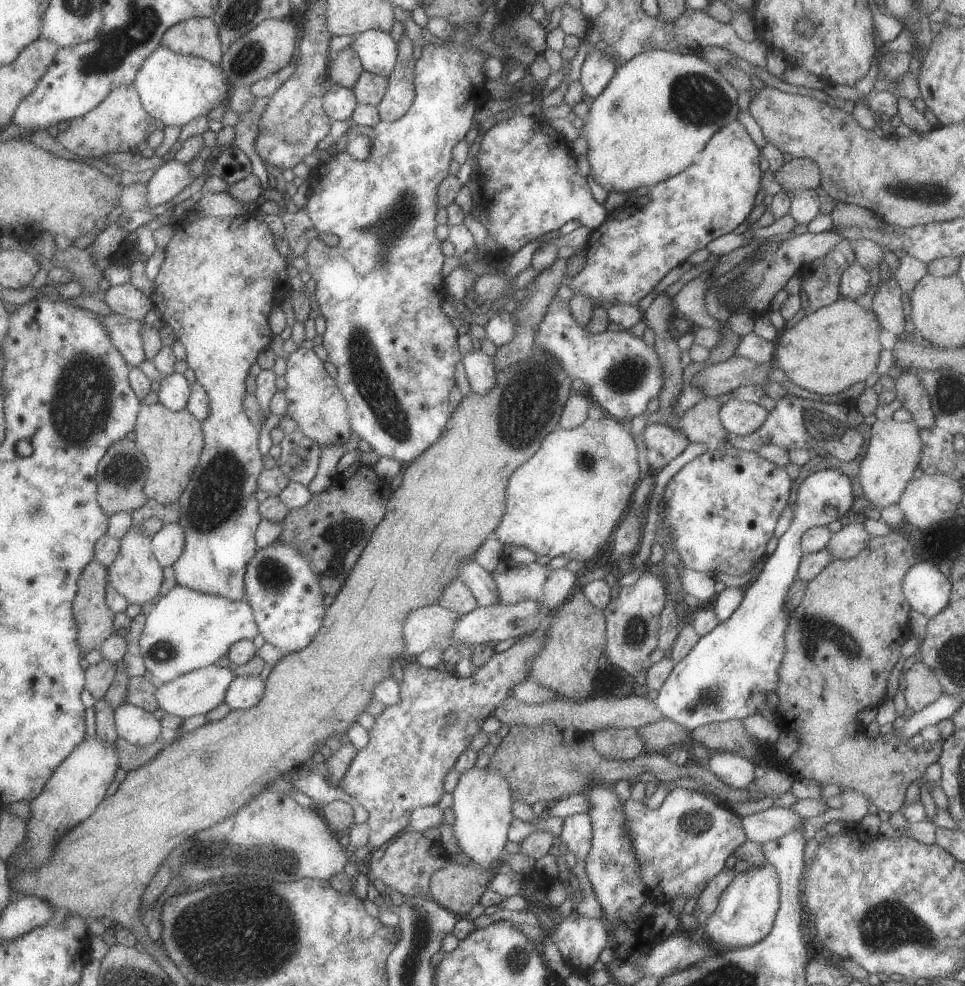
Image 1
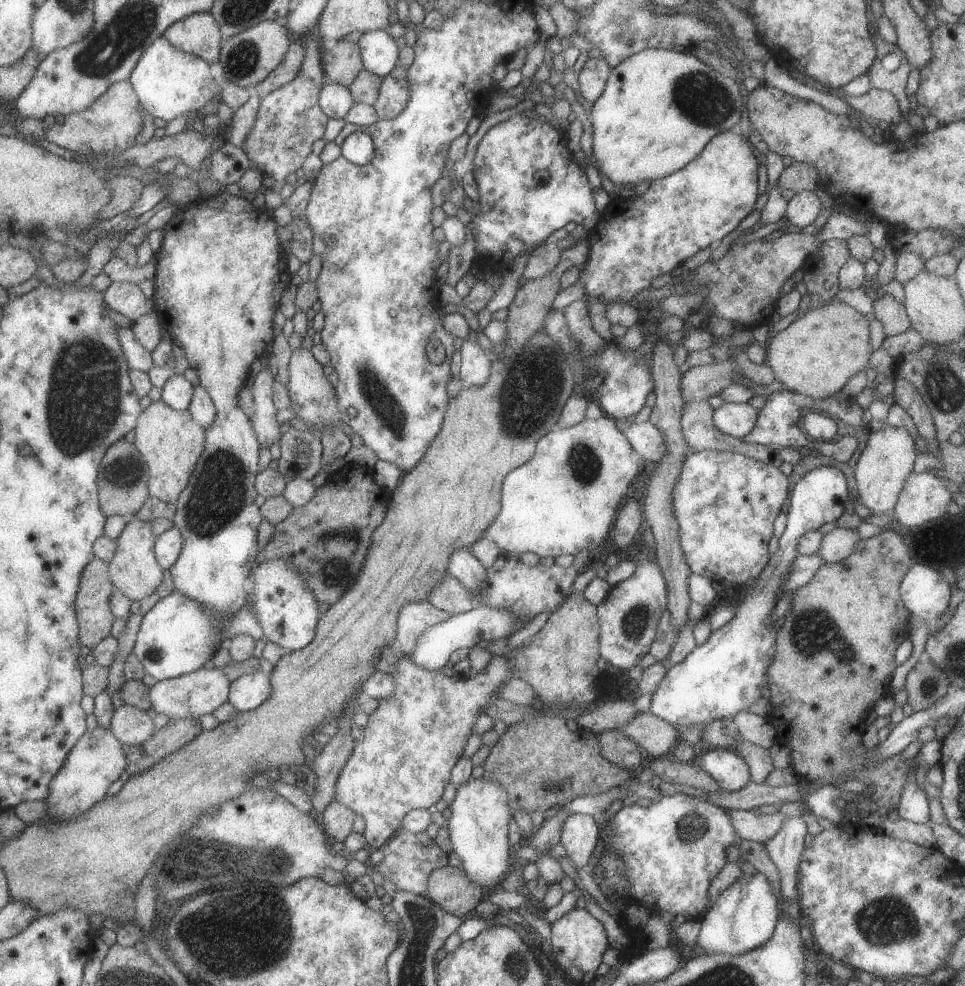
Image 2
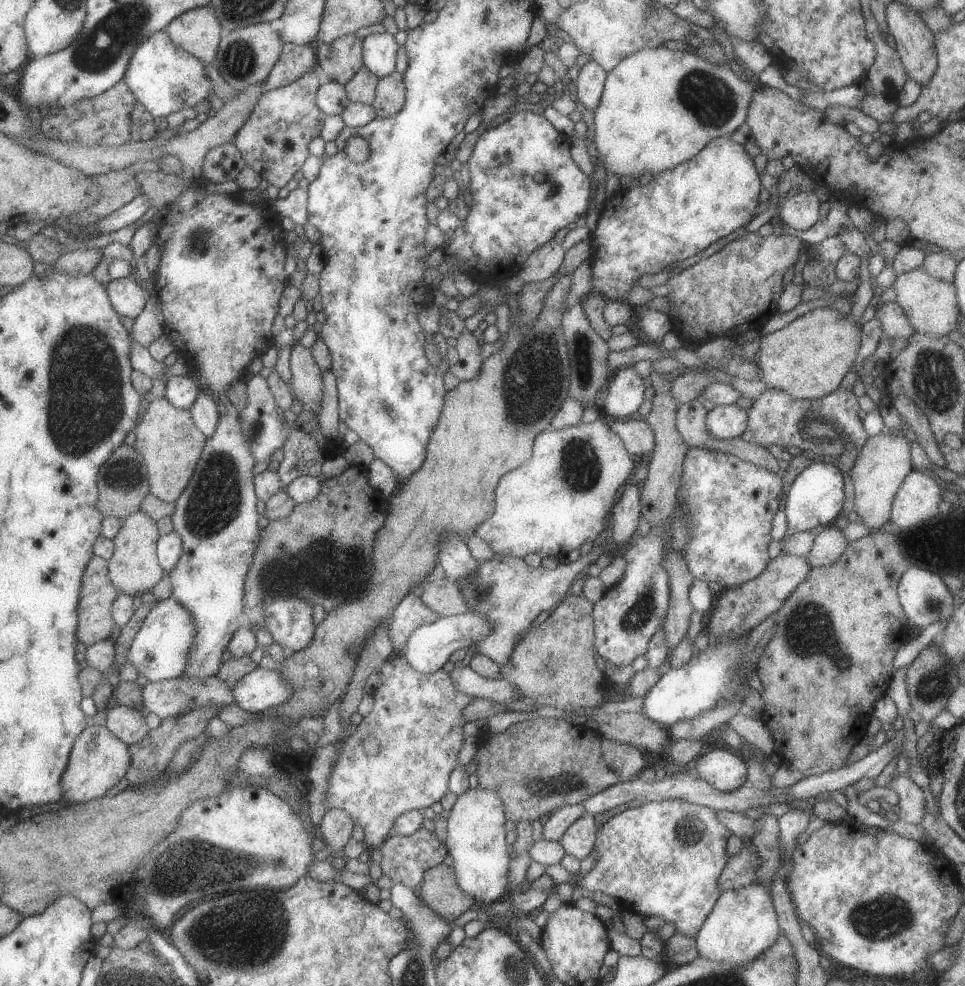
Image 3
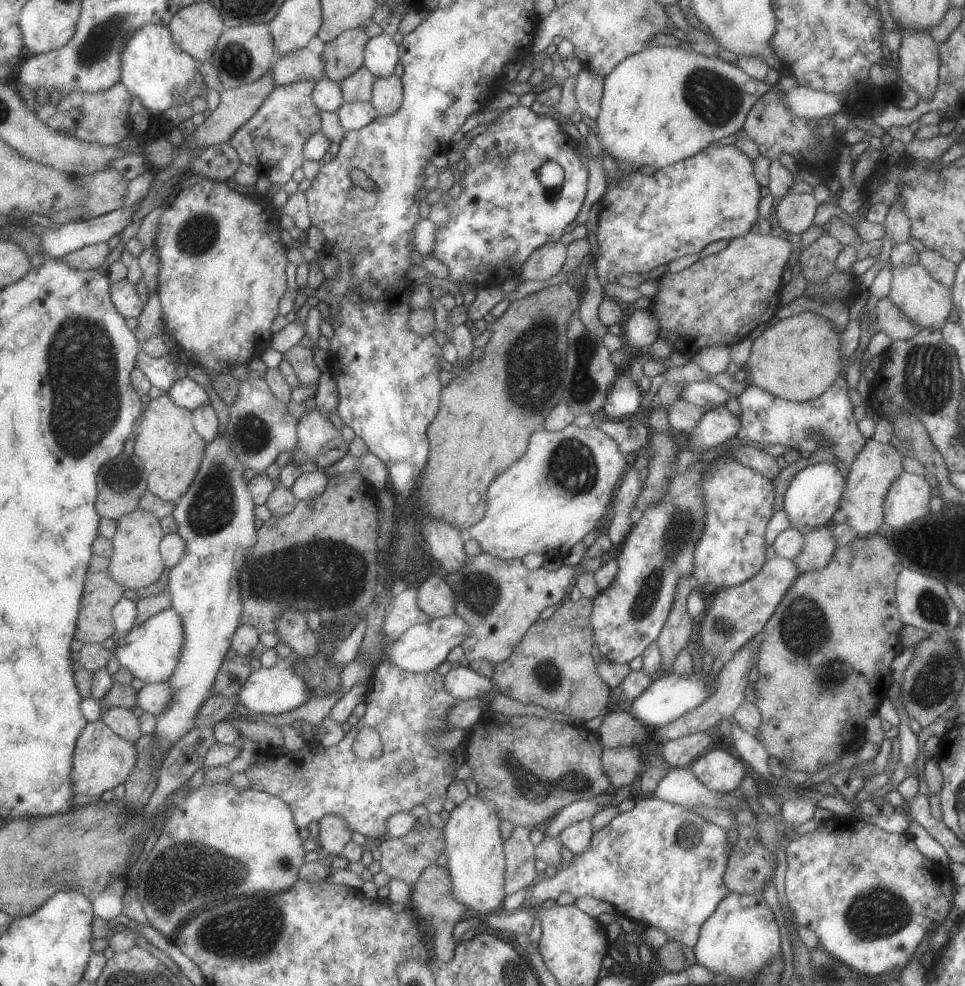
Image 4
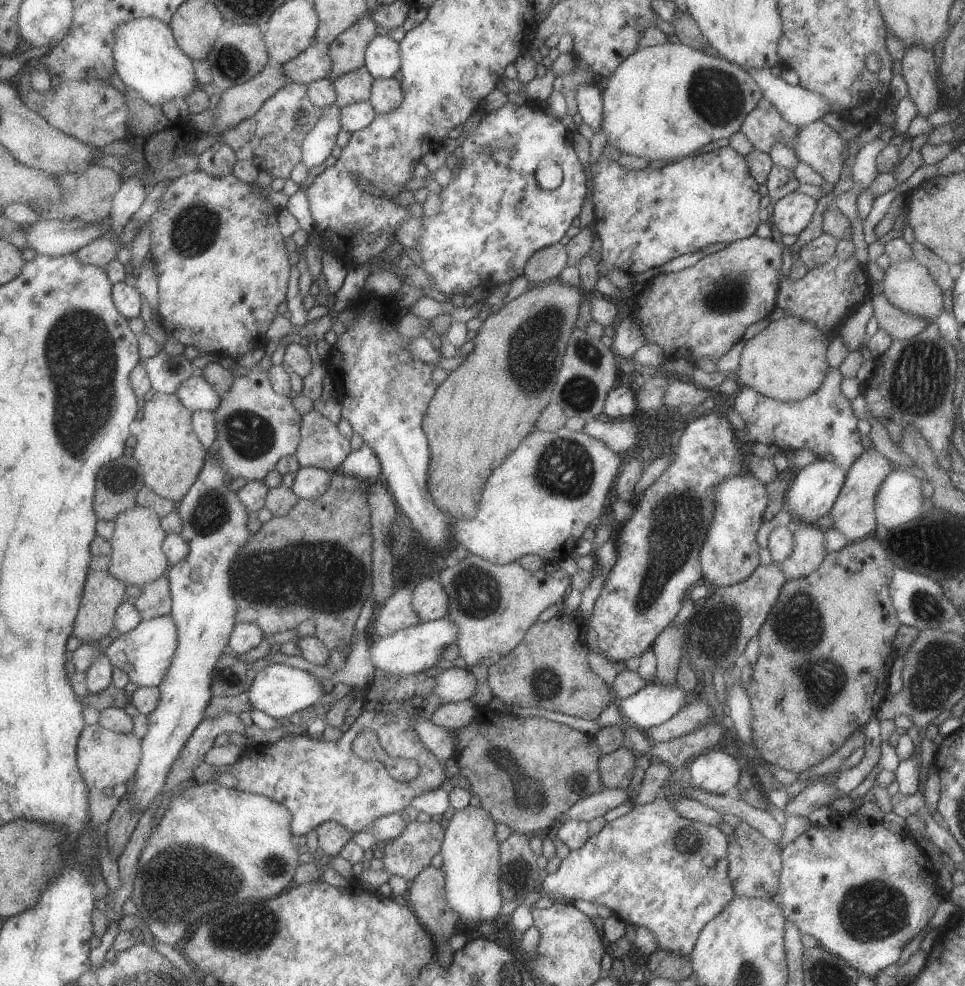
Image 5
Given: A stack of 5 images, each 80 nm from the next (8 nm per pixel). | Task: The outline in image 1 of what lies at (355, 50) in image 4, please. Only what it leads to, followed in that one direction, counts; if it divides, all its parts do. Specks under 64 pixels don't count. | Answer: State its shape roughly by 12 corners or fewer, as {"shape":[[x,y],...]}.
{"shape":[[351,46],[333,54],[330,82],[351,90],[362,64]]}

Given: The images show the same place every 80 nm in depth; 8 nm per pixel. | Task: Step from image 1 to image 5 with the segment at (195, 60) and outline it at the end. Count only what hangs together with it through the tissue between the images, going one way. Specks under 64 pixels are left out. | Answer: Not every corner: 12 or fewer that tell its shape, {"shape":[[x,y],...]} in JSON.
{"shape":[[153,17],[114,30],[116,83],[147,104],[185,98],[193,60]]}

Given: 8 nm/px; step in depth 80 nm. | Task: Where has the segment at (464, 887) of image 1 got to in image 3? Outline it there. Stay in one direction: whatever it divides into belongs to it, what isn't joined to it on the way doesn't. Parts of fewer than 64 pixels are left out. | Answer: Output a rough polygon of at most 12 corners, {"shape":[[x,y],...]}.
{"shape":[[453,868],[424,872],[417,895],[454,921],[477,905],[459,888]]}

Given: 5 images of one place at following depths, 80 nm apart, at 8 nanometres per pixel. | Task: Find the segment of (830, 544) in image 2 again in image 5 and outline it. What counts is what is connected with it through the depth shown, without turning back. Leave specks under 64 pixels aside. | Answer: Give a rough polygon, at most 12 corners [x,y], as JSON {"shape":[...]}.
{"shape":[[796,523],[786,578],[807,576],[827,554],[825,530]]}

